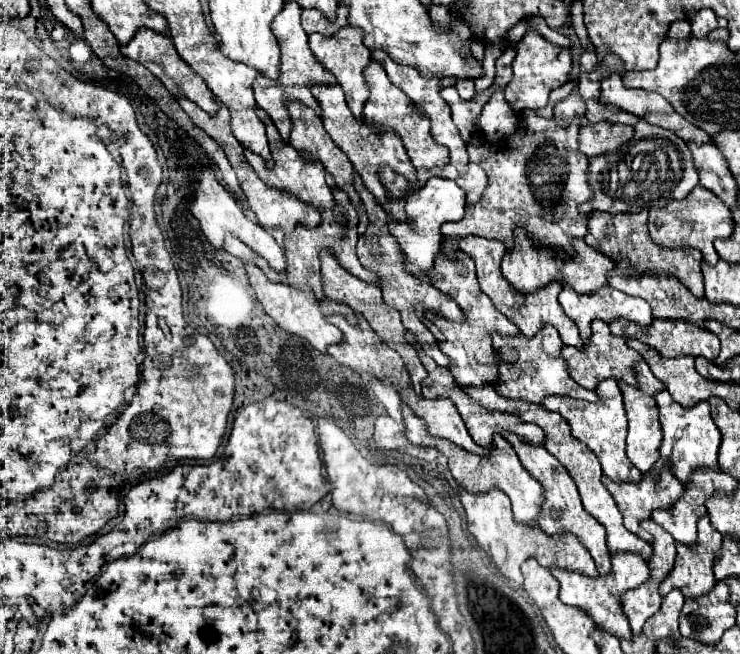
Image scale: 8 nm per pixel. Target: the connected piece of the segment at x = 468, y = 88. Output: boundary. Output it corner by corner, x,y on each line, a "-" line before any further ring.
456,79
455,86
460,97
464,100
470,100
476,94
472,79

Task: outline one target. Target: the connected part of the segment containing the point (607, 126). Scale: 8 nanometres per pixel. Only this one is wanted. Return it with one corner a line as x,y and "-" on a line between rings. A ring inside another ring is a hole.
588,123
580,129
580,151
588,153
588,157
604,155
616,151
624,141
630,141
634,133
632,125
622,123

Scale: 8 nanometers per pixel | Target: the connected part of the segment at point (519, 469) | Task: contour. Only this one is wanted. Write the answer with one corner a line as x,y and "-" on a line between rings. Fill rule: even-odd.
402,405
402,415
404,415
404,425
406,425
406,437
414,443
414,445
426,445
426,447
434,447
440,453
444,453
448,457
448,467
452,477
458,481
460,487
472,491
472,493
488,493
488,489
500,489
504,491
510,501
512,501
512,511
514,511
514,519
520,525
528,525
528,527
538,527
538,515
540,515
540,505
544,503
544,489
542,485
522,467
514,447
504,439
504,437
494,437
494,445
496,449
492,449
492,457
478,457
474,453
464,451
462,447
454,445
448,439
440,439
440,437
432,437
426,433
424,421
420,417
416,417
408,405

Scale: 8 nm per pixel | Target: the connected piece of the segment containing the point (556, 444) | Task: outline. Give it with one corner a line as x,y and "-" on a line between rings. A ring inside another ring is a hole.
484,385
484,387
468,387
464,389
474,401
478,401
484,409
488,411
502,411
502,413
512,413
512,415
518,415
522,421
526,423
536,423
544,433
546,433
546,449
568,469
568,473
572,475
572,479
576,481
578,485
578,491
580,491
580,497
582,497
582,505
584,509
594,517
598,519
604,529
606,529
606,543
608,543
608,549
610,549
610,555
614,555
616,551
632,551
640,557
644,557
644,561
650,561
652,557
652,545
638,539
634,533
630,533
624,525
622,525
622,517
620,517
620,509
616,509
616,503
612,499
612,495
608,493
608,489
602,485
602,469
600,469
600,461
598,457
594,457
594,453
580,441
576,441
570,433
570,427
568,423
558,415
558,413
552,413
548,409
544,409
542,405
532,405
532,403
526,403
526,401
512,401
512,399
506,399
502,395
498,395
490,385

